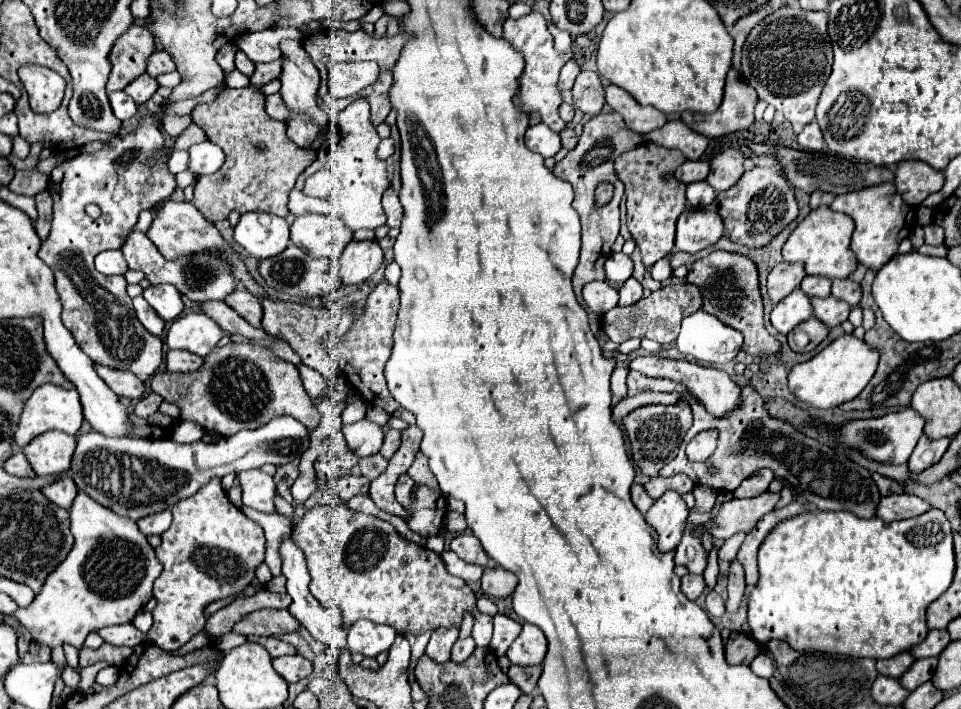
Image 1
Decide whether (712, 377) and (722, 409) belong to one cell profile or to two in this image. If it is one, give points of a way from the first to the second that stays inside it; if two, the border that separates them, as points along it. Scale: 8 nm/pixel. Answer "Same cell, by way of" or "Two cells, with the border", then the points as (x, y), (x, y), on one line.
Same cell, by way of (715, 402)

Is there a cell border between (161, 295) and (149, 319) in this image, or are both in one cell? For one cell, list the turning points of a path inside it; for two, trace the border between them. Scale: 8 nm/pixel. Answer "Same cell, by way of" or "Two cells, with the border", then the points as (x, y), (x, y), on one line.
Two cells, with the border (142, 295), (143, 298), (145, 298), (146, 303), (149, 303), (150, 307), (153, 308), (153, 310), (157, 312), (157, 314), (167, 324)

